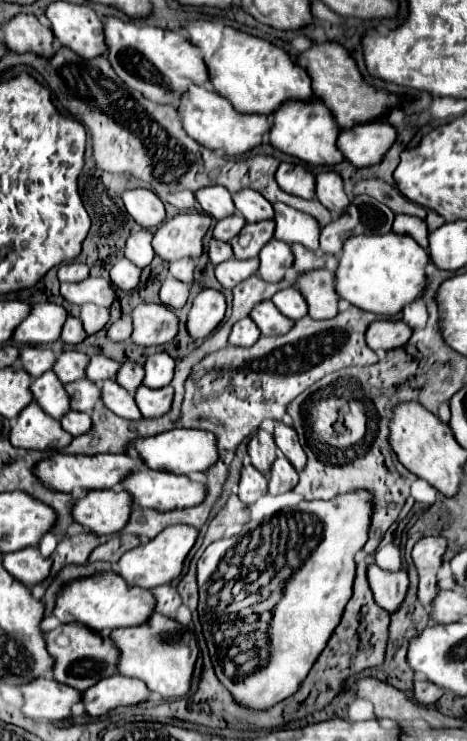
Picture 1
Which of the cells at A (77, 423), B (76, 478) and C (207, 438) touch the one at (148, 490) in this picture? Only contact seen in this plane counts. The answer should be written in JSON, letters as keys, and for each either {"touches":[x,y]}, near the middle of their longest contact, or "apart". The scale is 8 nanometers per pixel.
{"A":"apart","B":{"touches":[127,476]},"C":{"touches":[165,470]}}

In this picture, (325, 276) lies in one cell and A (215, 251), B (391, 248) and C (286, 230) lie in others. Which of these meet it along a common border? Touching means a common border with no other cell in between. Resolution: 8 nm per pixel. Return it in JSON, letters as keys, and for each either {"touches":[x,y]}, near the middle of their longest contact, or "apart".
{"A":"apart","B":{"touches":[335,288]},"C":"apart"}

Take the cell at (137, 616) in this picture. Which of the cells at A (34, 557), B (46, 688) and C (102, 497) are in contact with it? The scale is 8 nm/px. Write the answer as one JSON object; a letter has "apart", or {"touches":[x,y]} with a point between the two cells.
{"A":"apart","B":"apart","C":"apart"}

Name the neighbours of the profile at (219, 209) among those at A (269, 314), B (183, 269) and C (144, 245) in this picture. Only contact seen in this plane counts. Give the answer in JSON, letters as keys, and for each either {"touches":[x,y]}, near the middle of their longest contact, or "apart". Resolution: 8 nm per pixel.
{"A":"apart","B":"apart","C":"apart"}

